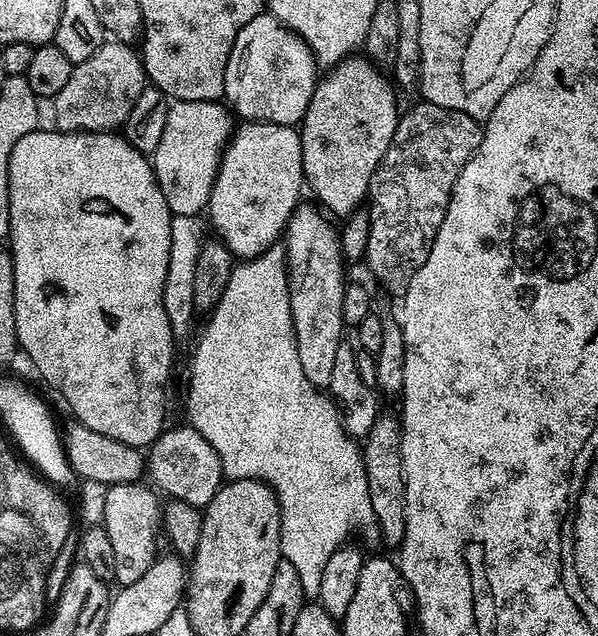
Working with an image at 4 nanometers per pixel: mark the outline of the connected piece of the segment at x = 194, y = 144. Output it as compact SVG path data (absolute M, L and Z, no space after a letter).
M177 100L169 107L166 114L166 130L162 130L158 150L150 153L150 159L156 181L162 190L162 198L166 198L166 206L172 211L173 216L199 217L207 209L210 190L220 169L220 155L223 154L234 131L232 120L234 121L233 113L223 103L215 100L210 102Z

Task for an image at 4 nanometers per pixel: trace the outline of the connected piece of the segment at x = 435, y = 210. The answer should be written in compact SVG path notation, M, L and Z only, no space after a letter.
M419 103L401 115L390 150L374 170L366 197L370 242L364 260L373 278L396 298L406 294L410 278L426 262L442 218L446 218L454 182L484 137L481 121L474 117Z

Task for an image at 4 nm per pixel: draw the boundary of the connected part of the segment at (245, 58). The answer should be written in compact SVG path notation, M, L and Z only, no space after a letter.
M262 14L242 30L238 30L238 38L234 38L234 46L230 50L230 58L226 62L226 82L223 99L227 107L241 121L270 122L271 124L299 125L310 106L310 98L316 89L318 79L316 55L306 46L301 36L295 36L285 24L276 21L271 14Z

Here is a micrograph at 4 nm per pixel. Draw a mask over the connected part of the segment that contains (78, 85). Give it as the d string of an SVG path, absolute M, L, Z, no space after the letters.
M105 41L86 62L73 67L69 81L52 98L57 131L108 132L123 127L146 81L143 60L131 45Z

